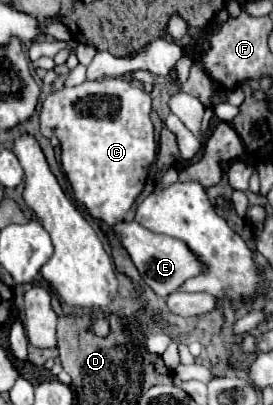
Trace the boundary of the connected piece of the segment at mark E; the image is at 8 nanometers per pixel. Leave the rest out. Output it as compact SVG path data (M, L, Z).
M121 222L115 226L115 230L121 232L121 242L129 252L135 268L139 270L143 282L161 298L167 298L179 290L185 280L195 278L207 270L207 266L189 250L189 246L177 238L155 234L137 222Z

